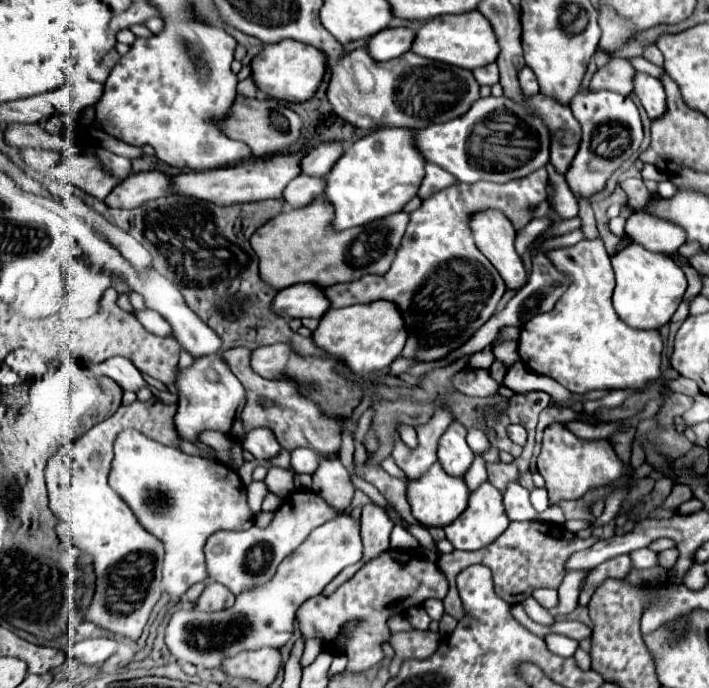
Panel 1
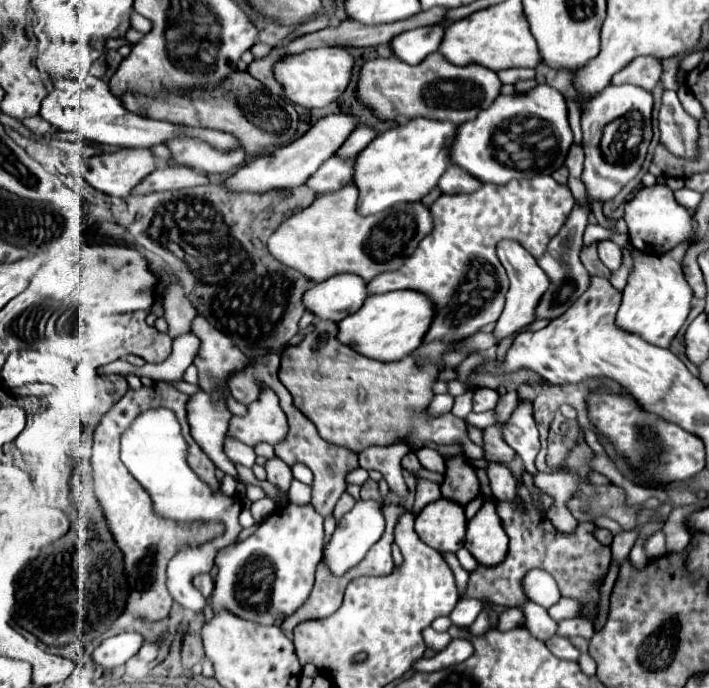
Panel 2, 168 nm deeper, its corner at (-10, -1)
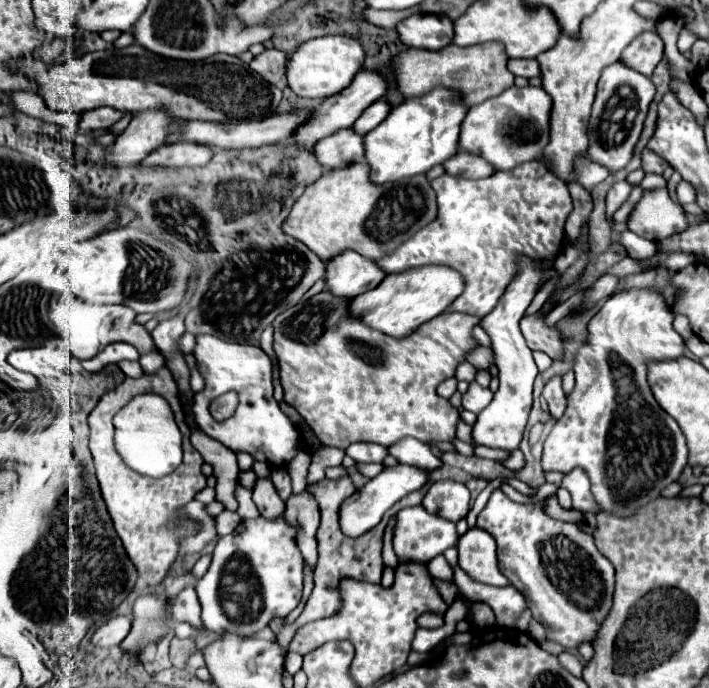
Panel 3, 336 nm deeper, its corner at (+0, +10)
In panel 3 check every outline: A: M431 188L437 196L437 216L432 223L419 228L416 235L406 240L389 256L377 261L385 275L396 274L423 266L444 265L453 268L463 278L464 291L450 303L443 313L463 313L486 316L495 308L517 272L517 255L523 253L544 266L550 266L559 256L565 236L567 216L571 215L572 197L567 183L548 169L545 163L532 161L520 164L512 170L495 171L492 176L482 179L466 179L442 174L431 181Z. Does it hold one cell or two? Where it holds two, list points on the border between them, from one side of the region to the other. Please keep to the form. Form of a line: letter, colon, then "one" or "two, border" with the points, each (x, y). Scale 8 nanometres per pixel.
A: one

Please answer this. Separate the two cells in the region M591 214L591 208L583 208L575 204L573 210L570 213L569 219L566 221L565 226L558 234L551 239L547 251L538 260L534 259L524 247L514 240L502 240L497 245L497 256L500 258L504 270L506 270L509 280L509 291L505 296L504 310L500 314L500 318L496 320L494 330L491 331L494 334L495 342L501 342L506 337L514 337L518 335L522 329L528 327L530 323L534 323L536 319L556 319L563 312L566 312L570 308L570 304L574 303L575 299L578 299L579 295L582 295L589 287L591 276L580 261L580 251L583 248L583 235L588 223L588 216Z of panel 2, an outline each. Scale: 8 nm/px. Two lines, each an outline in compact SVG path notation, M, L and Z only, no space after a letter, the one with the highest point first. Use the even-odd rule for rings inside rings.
M575 204L565 226L562 226L561 231L551 239L547 251L537 260L538 265L549 275L551 281L550 287L547 289L545 296L542 297L541 303L538 304L537 311L535 312L538 320L558 318L589 287L591 276L580 261L580 251L583 248L582 236L586 226L589 224L588 216L590 214L590 207L584 209Z
M514 240L498 242L497 256L500 258L504 270L506 270L509 280L509 291L507 291L505 296L504 310L500 314L500 318L495 321L494 330L491 331L494 334L496 343L501 342L506 337L518 335L522 329L536 321L535 312L538 304L541 303L542 297L545 296L547 289L551 285L549 275L540 268L537 260L520 243Z

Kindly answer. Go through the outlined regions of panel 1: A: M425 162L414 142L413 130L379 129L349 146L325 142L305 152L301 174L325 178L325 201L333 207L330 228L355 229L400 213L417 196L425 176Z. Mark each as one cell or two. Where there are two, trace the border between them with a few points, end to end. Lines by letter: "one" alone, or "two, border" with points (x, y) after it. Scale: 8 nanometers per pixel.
A: two, border (344, 146), (341, 154), (325, 177)

